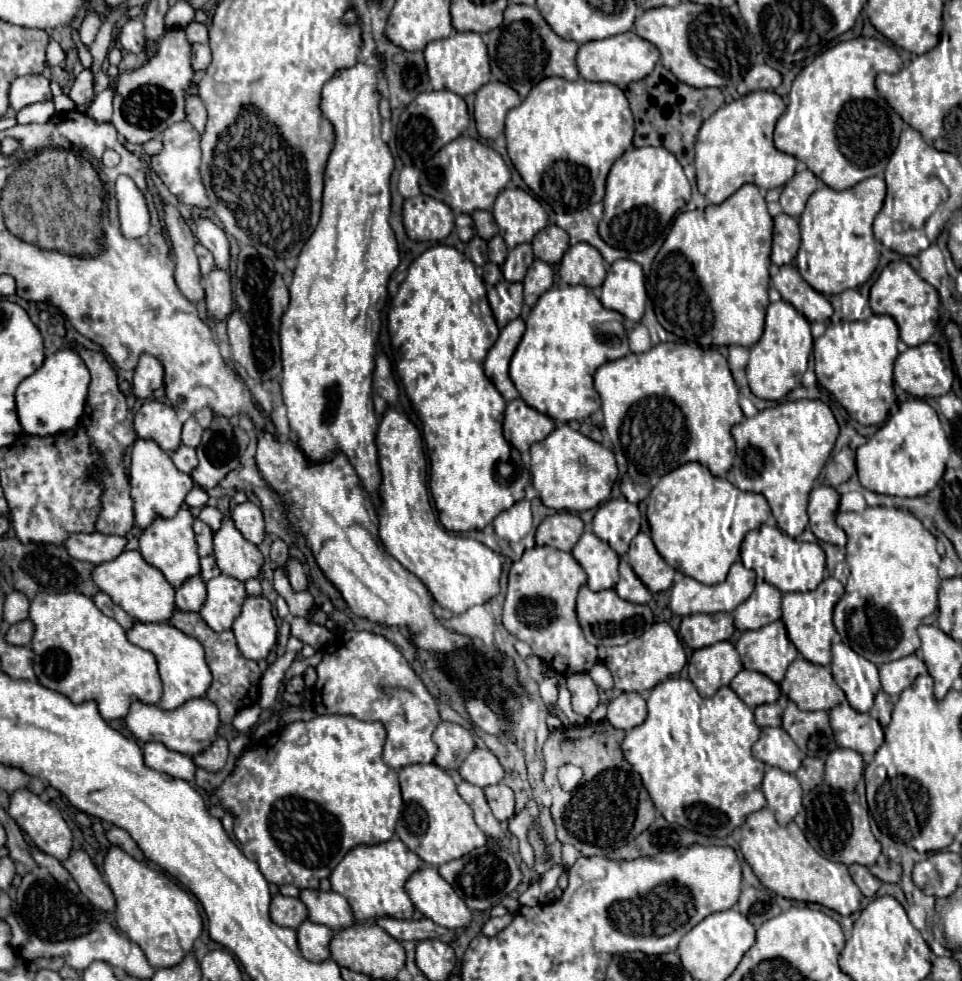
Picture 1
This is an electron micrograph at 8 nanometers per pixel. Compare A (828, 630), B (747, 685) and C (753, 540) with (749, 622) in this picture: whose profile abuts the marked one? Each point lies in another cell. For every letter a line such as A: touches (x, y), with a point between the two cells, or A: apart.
A: touches (780, 605)
B: apart
C: touches (772, 585)

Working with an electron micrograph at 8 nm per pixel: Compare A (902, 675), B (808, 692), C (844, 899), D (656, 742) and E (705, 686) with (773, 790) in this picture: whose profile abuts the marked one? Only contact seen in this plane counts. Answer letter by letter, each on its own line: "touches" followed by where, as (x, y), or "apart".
A: apart
B: apart
C: touches (776, 819)
D: touches (761, 788)
E: apart

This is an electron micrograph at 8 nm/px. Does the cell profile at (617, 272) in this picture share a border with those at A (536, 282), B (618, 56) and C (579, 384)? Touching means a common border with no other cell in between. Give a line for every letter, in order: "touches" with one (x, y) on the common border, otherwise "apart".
A: apart
B: apart
C: touches (609, 308)

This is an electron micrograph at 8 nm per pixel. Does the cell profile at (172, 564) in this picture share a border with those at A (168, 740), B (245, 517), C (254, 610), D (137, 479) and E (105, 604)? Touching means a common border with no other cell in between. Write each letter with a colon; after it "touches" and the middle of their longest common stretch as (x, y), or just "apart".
A: apart
B: apart
C: apart
D: touches (162, 517)
E: apart

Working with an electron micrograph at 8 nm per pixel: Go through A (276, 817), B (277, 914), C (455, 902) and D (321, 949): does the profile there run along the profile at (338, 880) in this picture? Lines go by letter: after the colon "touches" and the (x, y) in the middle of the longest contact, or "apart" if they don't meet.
A: touches (354, 847)
B: apart
C: touches (406, 891)
D: apart

